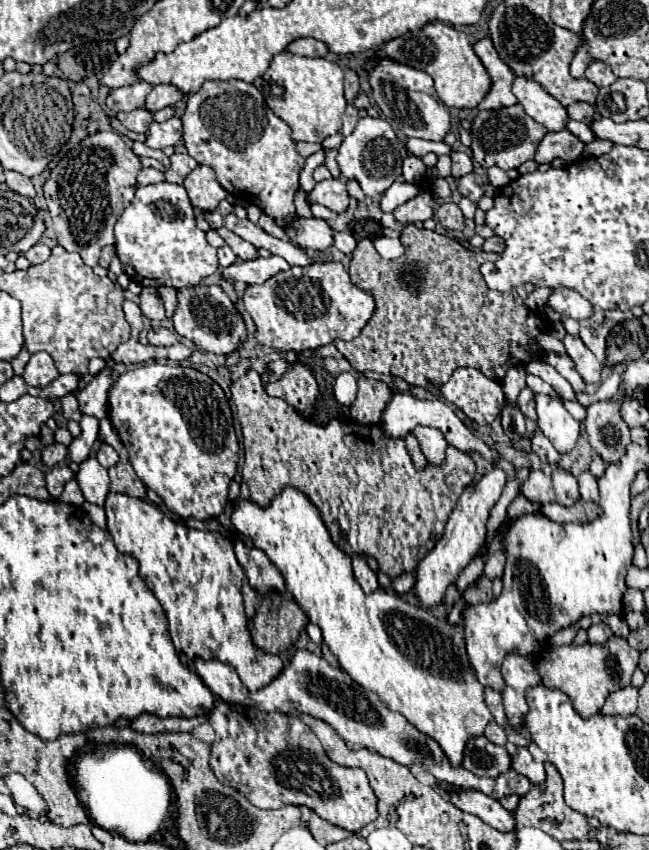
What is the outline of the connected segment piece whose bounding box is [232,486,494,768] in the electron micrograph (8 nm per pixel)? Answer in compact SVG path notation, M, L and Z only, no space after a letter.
M284 488L284 492L278 494L268 508L260 508L250 500L236 500L232 524L240 534L250 536L254 546L264 550L270 562L282 572L286 588L292 592L308 620L320 626L324 642L336 656L340 668L348 672L348 676L352 676L352 680L356 680L360 686L376 692L376 696L380 696L390 710L400 712L414 728L436 740L454 768L462 766L464 744L468 744L470 738L482 736L486 724L494 720L484 704L484 686L476 680L474 668L468 662L462 626L440 622L428 608L412 606L400 596L388 594L382 588L364 594L354 580L350 556L332 542L316 506L296 488Z

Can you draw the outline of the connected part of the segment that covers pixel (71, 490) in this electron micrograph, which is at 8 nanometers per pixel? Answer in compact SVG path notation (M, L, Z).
M68 482L68 484L66 484L64 502L74 504L74 506L82 506L82 504L84 504L84 496L82 496L82 492L80 492L80 488L78 488L76 482Z

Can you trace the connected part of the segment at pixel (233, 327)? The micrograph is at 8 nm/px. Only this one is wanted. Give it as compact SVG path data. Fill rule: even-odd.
M198 284L192 288L178 288L178 306L172 316L174 330L192 340L198 350L214 354L230 354L246 340L246 324L238 314L228 294L218 284Z

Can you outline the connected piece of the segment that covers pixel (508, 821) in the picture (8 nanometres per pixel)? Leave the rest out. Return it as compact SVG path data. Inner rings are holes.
M438 784L438 790L448 792L448 798L456 808L482 818L492 828L496 828L500 832L516 830L514 814L508 812L498 800L494 800L482 792L476 792L476 790L460 790L460 788L452 788L448 784Z

